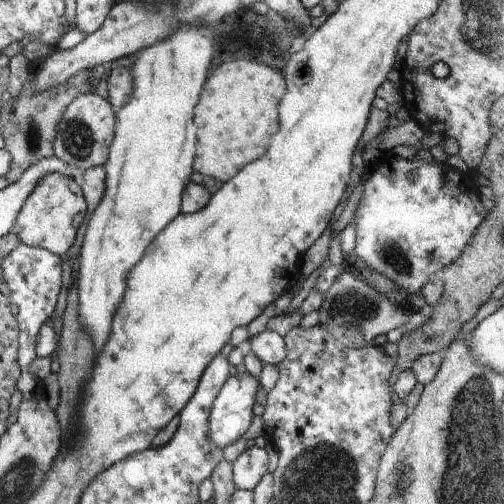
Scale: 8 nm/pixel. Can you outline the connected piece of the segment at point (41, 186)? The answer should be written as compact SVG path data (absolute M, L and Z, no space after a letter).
M54 172L46 174L32 190L32 194L26 198L14 222L14 230L20 243L46 249L62 257L62 254L72 246L84 216L86 216L86 202L79 183L71 176Z

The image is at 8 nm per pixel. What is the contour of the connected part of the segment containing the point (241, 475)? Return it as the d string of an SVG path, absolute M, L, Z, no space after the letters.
M247 448L233 463L233 482L238 489L254 490L256 484L268 471L268 453L266 449Z

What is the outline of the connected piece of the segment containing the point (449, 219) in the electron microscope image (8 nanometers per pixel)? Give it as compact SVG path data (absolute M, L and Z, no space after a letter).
M420 155L412 160L389 156L387 160L378 163L364 180L364 192L354 218L356 248L353 254L364 264L370 265L372 270L392 280L396 286L420 293L432 275L439 275L444 267L452 264L462 254L468 237L474 236L482 224L484 213L476 184L472 182L470 174L461 174L447 162L426 162Z

